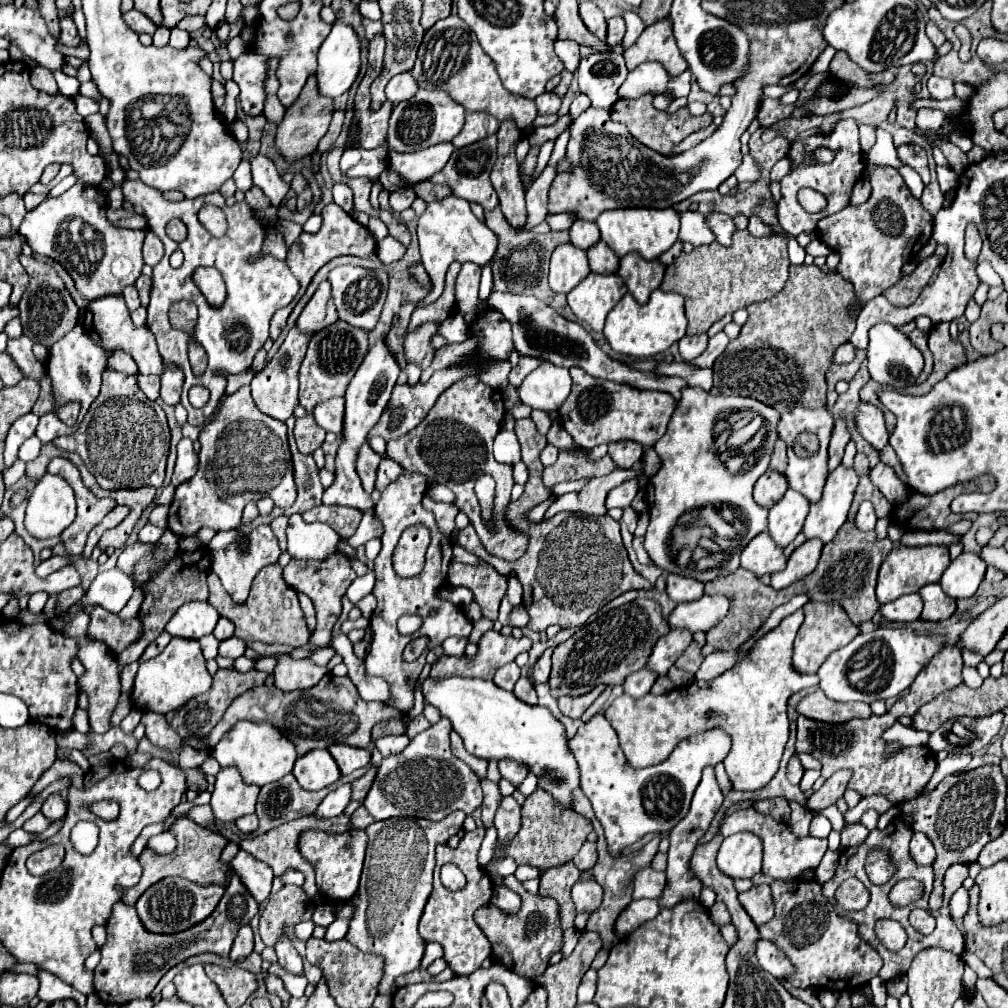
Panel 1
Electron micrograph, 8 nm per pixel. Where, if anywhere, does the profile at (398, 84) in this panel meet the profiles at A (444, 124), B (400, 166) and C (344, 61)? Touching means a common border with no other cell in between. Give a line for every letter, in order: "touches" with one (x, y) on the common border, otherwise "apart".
A: touches (406, 99)
B: apart
C: apart

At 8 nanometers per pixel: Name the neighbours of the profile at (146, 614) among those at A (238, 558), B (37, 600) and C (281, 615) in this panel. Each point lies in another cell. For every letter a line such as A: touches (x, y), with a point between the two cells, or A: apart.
A: touches (210, 560)
B: apart
C: touches (207, 585)

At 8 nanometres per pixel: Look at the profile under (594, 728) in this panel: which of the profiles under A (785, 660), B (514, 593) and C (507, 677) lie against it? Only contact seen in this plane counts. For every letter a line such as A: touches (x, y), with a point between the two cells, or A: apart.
A: touches (673, 748)
B: apart
C: apart

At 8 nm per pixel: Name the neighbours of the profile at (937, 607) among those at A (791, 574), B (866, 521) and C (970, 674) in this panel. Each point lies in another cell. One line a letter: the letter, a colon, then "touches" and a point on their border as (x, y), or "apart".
A: apart
B: apart
C: apart

